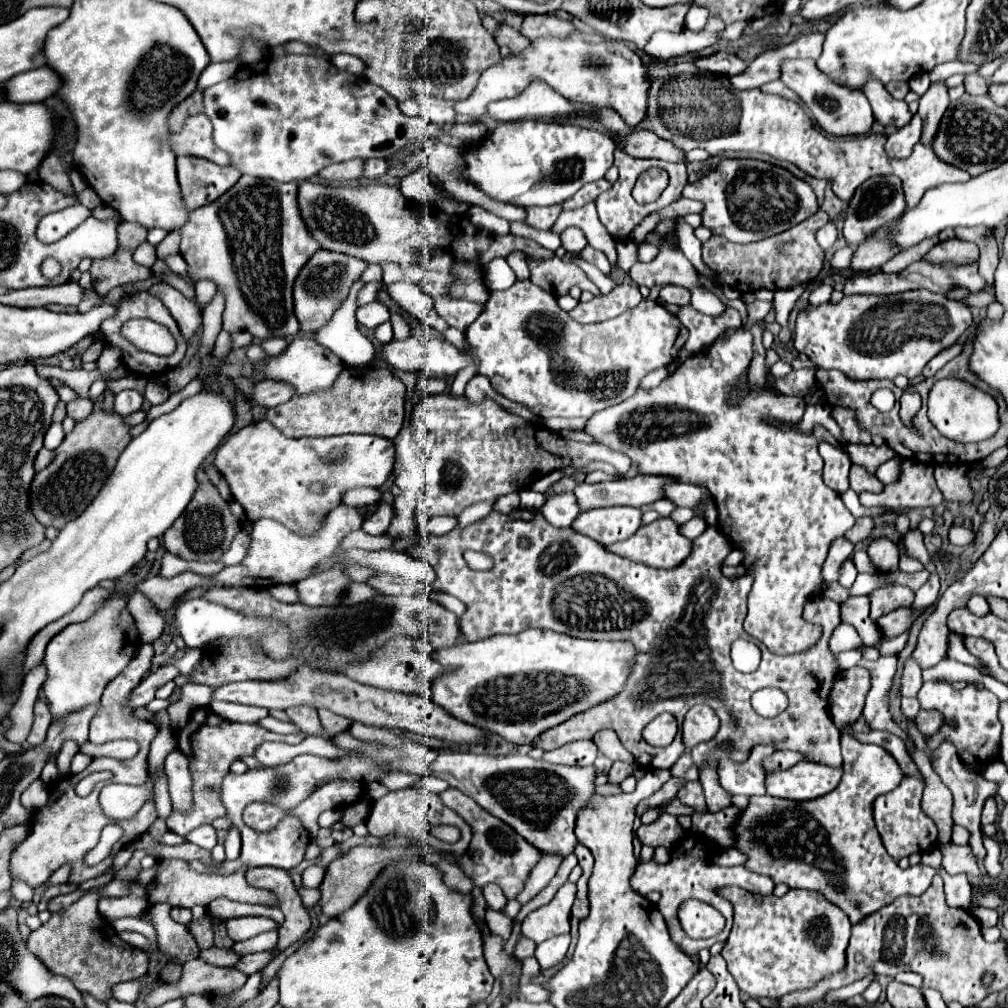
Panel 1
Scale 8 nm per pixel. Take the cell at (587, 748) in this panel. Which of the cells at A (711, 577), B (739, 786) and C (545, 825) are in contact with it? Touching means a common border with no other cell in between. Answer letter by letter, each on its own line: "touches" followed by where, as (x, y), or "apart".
A: touches (568, 742)
B: apart
C: touches (565, 764)

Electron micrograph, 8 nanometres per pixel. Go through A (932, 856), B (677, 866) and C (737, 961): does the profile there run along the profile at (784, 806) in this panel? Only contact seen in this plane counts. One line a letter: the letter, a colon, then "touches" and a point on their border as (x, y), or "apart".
A: touches (931, 866)
B: touches (759, 874)
C: touches (826, 899)

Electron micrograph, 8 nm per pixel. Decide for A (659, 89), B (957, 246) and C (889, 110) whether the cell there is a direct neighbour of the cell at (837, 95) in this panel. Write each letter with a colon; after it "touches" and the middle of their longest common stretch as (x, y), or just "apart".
A: touches (830, 134)
B: apart
C: touches (869, 104)

